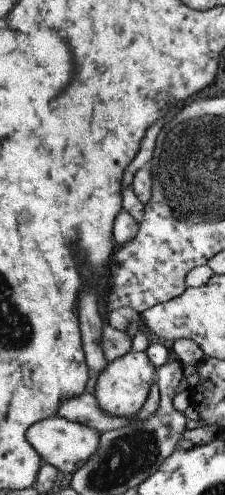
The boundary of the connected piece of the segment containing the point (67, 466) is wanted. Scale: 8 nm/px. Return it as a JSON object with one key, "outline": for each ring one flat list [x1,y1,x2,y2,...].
{"outline":[[54,414,36,422,32,428,28,428,26,440,41,456,41,460,66,474,78,470,90,458,90,455,96,450,99,436,100,433,89,426,66,420,60,415]]}

